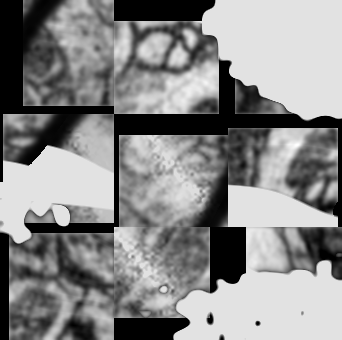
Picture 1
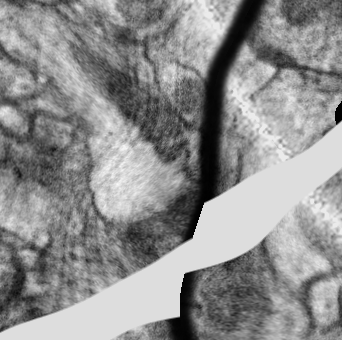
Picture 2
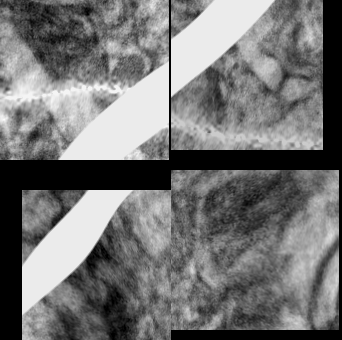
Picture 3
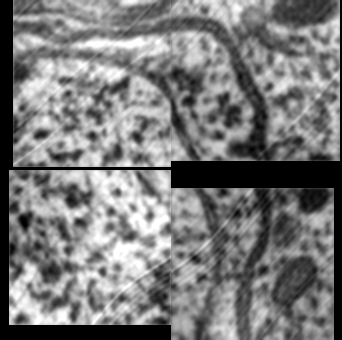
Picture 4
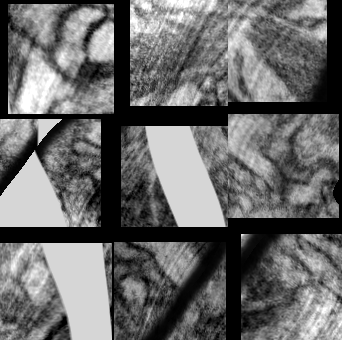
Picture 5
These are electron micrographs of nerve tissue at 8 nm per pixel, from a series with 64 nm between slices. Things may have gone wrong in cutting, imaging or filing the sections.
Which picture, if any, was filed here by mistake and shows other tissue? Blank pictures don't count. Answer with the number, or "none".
4

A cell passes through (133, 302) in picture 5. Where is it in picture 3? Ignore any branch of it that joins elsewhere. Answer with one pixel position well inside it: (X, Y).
(2, 125)

